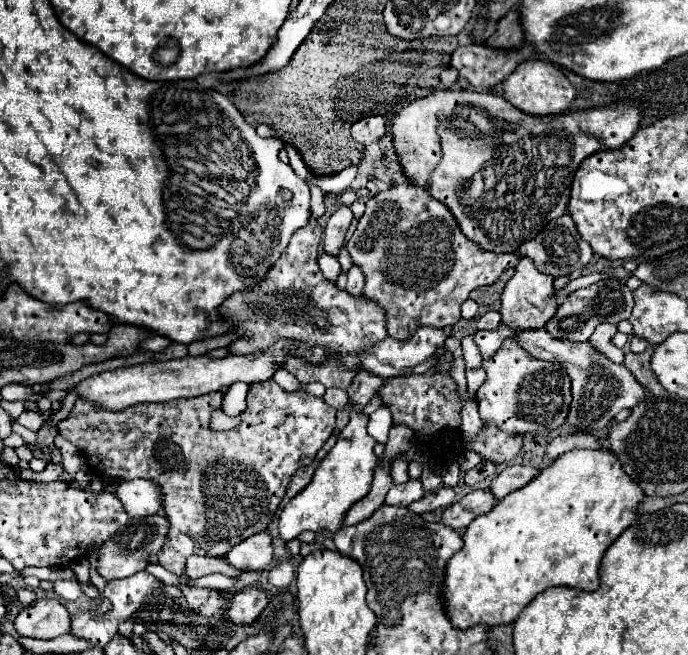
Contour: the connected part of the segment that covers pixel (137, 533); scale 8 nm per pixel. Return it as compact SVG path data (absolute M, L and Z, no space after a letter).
M151 515L151 517L143 517L137 521L135 519L129 521L127 529L121 529L121 533L115 533L115 537L111 537L111 541L107 541L107 545L103 545L99 549L99 575L103 575L107 581L109 579L123 579L123 577L131 577L137 571L145 571L151 561L151 555L157 555L163 545L169 539L169 523L165 515Z

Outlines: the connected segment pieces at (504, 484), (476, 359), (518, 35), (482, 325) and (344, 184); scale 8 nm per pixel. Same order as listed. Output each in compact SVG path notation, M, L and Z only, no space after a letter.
M509 465L507 469L503 469L493 481L491 481L491 493L497 501L501 501L507 493L521 489L523 485L527 485L535 475L539 473L539 469L535 467L525 467L525 465Z
M467 335L467 337L463 337L461 345L463 345L463 359L465 359L465 365L467 365L467 369L481 367L483 359L481 359L481 355L479 355L479 349L477 349L475 341L473 341L473 335Z
M511 9L505 17L499 19L497 31L487 39L489 47L517 47L523 39L523 27L519 19L519 11Z
M489 309L483 315L479 315L477 319L473 319L473 327L475 329L495 329L495 325L501 323L501 315L497 315L497 311Z
M347 167L341 173L317 177L317 185L325 193L339 193L339 191L345 191L351 185L351 181L355 179L355 175L357 175L357 167Z

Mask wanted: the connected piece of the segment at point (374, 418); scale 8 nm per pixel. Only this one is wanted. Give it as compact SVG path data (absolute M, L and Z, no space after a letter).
M379 407L375 413L371 413L371 421L369 421L369 435L373 439L377 439L379 443L385 443L387 441L387 435L389 435L389 429L391 429L393 421L391 421L391 411L387 411L387 407Z

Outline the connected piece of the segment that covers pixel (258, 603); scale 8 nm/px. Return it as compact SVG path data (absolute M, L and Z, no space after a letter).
M245 587L233 595L227 615L231 619L247 625L255 617L259 617L259 613L265 609L265 605L267 605L267 593L263 589Z

